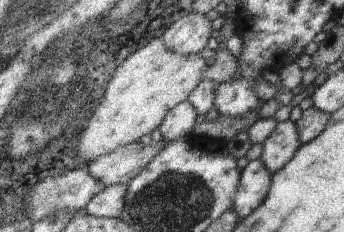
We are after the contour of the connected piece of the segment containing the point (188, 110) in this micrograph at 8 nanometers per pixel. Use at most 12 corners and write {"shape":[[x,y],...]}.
{"shape":[[186,101],[172,108],[159,130],[177,141],[193,132],[198,112]]}

